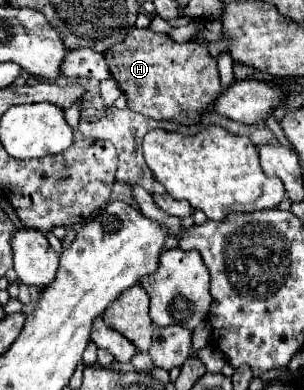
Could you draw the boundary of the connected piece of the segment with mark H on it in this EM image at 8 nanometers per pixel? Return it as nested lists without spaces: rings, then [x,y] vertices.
[[[134,27],[126,35],[126,41],[108,49],[104,57],[110,65],[110,73],[116,77],[128,99],[128,107],[152,119],[196,125],[200,123],[202,113],[214,105],[224,91],[216,59],[210,57],[204,45],[194,41],[174,43],[164,33]]]

